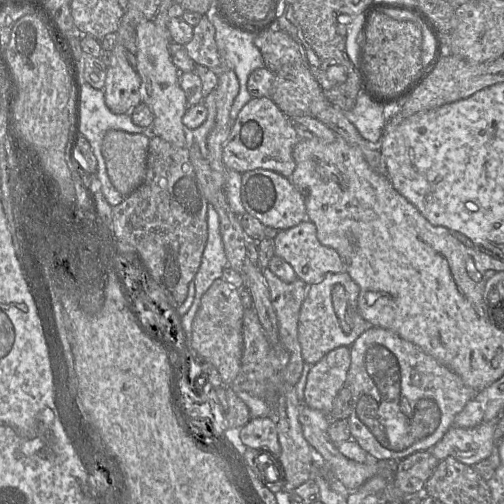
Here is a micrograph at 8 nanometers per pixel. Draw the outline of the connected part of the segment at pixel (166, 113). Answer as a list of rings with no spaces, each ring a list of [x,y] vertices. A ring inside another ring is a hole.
[[[153,20],[136,26],[137,52],[135,69],[140,77],[140,97],[153,113],[153,134],[178,147],[186,147],[186,127],[183,116],[189,104],[179,84],[179,71],[171,61],[171,49],[158,33]]]

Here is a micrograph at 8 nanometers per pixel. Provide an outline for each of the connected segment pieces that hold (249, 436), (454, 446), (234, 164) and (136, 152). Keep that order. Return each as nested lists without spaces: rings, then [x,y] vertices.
[[[274,417],[251,418],[240,429],[239,439],[246,448],[268,451],[279,459],[281,447]]]
[[[495,422],[482,423],[473,428],[451,426],[430,451],[439,461],[452,457],[466,465],[474,466],[491,454],[494,430]]]
[[[270,97],[252,98],[232,124],[223,148],[223,161],[228,170],[244,173],[266,169],[290,178],[296,167],[293,148],[300,139],[290,118]]]
[[[108,130],[102,141],[102,155],[108,177],[123,196],[132,194],[146,176],[150,138],[141,133]]]

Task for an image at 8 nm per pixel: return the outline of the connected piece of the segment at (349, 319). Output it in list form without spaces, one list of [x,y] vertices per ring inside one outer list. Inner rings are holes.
[[[346,271],[341,273],[329,273],[319,283],[309,286],[306,298],[300,308],[298,320],[298,340],[305,363],[315,364],[327,353],[340,346],[350,347],[363,332],[372,327],[358,311],[359,292],[360,288],[358,284]],[[335,284],[341,284],[348,293],[346,322],[351,326],[350,332],[345,332],[341,328],[333,308],[331,291]]]

